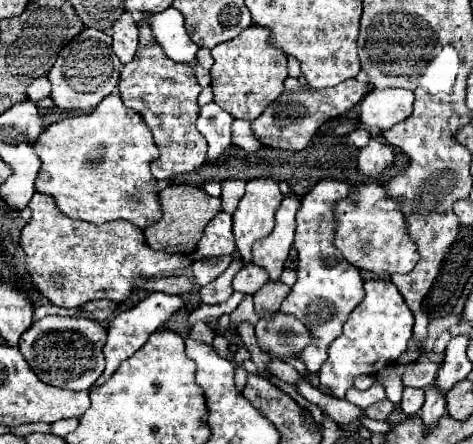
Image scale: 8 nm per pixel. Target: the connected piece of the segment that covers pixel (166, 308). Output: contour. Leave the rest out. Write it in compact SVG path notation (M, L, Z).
M150 293L150 295L148 295L146 299L142 299L138 305L134 305L134 307L122 311L122 313L118 313L118 315L108 323L108 339L106 339L106 345L104 345L106 369L104 369L100 381L96 381L94 387L104 385L104 383L112 377L112 373L120 367L120 363L126 361L126 359L130 359L130 357L146 343L146 339L148 339L152 333L164 329L164 325L168 323L168 319L170 319L176 311L180 311L180 309L182 309L182 297L178 297L178 295L166 295L166 293Z

